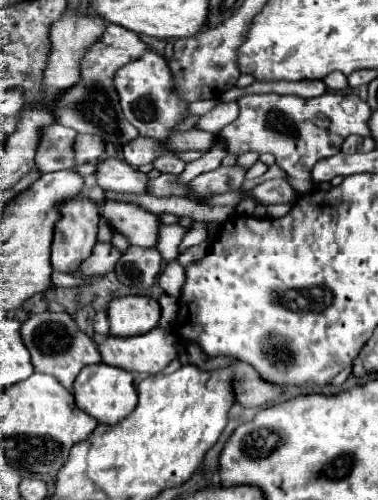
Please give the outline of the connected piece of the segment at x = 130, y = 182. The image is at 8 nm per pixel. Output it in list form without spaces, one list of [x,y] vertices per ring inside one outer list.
[[[99,158],[91,160],[95,166],[95,176],[101,188],[115,190],[115,192],[135,192],[145,194],[147,174],[139,172],[135,166],[127,164],[119,158]]]

